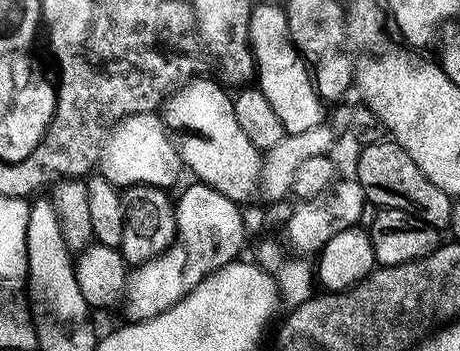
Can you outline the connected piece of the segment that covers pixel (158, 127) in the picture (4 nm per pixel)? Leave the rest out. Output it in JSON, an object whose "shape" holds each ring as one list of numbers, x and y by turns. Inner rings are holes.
{"shape":[[131,114,117,122,108,131,103,146,100,147,100,161,98,163,99,177,112,182,117,188,129,186,163,186,172,188,176,177,182,174,180,154,172,135,164,126,161,115]]}

